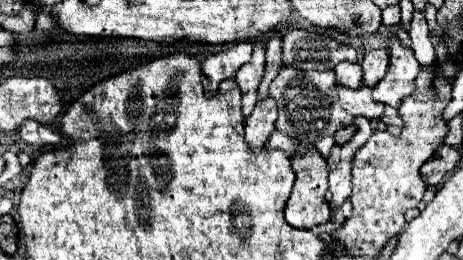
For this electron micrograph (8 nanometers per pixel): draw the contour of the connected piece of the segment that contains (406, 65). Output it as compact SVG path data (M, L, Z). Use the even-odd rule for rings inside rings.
M399 38L389 40L389 54L391 54L389 70L385 78L373 88L373 100L399 108L401 102L413 94L415 78L421 66L413 56L413 50L403 48L399 44Z

